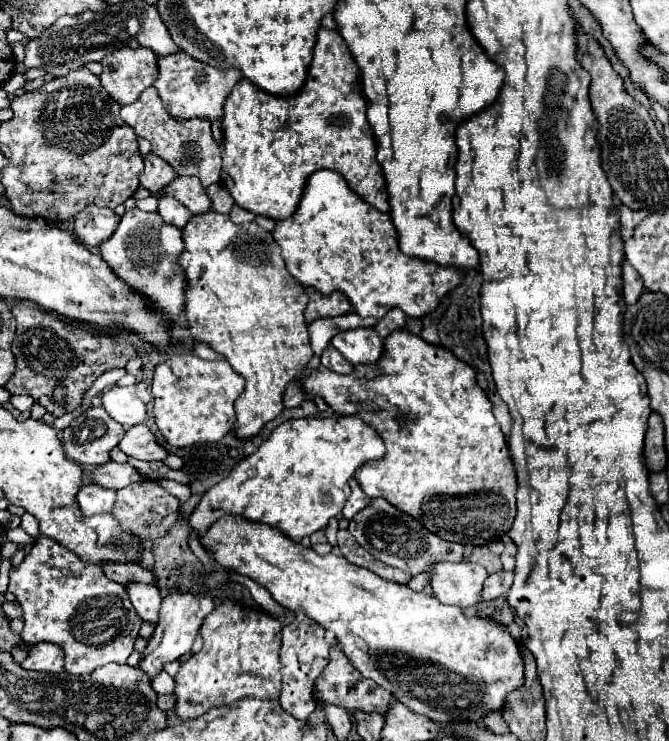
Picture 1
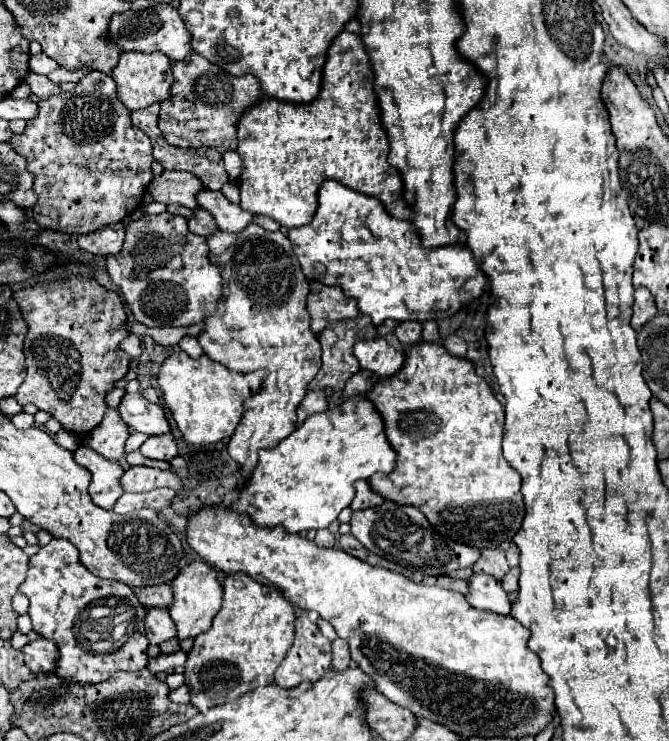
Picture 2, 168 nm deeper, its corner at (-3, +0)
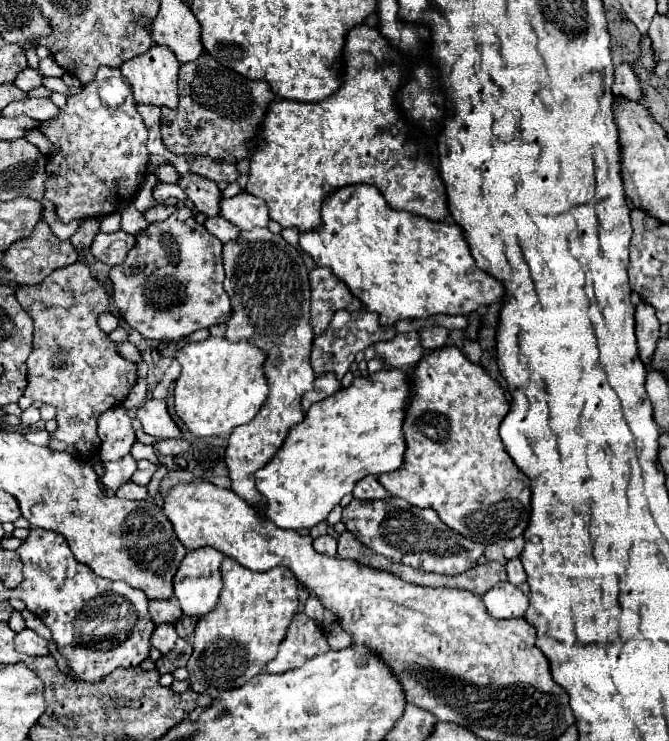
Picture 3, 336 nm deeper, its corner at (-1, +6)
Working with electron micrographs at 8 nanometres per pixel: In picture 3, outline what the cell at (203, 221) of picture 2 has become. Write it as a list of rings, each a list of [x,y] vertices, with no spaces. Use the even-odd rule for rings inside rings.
[[[222,216],[206,218],[204,226],[206,226],[206,230],[208,230],[210,234],[214,234],[216,238],[220,238],[220,242],[222,242],[222,244],[226,244],[226,242],[230,242],[230,240],[240,238],[240,228],[236,228],[234,224],[230,224],[230,222],[228,222],[226,218],[222,218]]]

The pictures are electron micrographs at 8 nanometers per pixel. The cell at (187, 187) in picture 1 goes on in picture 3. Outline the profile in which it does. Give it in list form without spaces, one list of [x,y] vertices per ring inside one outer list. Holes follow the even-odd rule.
[[[240,192],[234,198],[224,198],[220,206],[220,214],[236,224],[240,230],[252,230],[256,226],[268,226],[270,216],[268,216],[268,206],[264,200]]]

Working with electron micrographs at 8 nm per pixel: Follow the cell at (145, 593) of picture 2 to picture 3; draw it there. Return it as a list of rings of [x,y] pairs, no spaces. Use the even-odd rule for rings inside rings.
[[[172,598],[168,602],[150,602],[148,612],[150,612],[150,618],[156,626],[162,626],[162,624],[174,626],[182,616],[182,610],[180,610],[180,604],[176,598]]]

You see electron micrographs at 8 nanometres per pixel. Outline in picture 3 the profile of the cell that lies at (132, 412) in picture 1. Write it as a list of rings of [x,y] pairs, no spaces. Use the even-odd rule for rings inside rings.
[[[146,400],[138,408],[138,420],[142,422],[142,428],[146,434],[154,436],[156,440],[168,440],[168,438],[180,438],[182,432],[168,414],[168,408],[164,400]]]

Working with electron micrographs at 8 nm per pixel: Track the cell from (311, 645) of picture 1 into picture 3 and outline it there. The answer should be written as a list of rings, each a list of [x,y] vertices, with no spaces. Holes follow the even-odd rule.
[[[296,614],[288,626],[284,640],[280,642],[278,654],[268,662],[266,672],[280,674],[292,670],[296,666],[302,666],[316,654],[324,654],[328,650],[330,646],[324,636],[324,630],[306,614]]]

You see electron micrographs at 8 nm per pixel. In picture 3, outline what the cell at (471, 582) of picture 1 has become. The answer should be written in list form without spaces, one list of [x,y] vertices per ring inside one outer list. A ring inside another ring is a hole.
[[[502,582],[484,594],[484,604],[494,618],[524,618],[528,608],[528,596],[514,584]]]

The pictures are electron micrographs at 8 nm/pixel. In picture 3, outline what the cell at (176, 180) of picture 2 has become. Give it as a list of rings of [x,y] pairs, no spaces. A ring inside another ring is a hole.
[[[184,174],[180,178],[178,186],[188,194],[188,198],[194,202],[198,212],[206,214],[208,218],[220,214],[222,192],[214,182],[202,178],[198,174]]]

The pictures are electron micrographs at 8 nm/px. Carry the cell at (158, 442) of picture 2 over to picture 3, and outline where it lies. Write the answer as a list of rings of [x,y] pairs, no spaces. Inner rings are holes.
[[[176,438],[176,440],[164,440],[164,442],[156,442],[154,448],[158,450],[158,454],[162,456],[182,456],[190,444],[184,438]]]

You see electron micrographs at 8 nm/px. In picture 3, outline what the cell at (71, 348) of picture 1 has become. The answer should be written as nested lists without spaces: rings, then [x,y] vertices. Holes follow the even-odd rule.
[[[82,262],[52,272],[42,286],[18,286],[16,298],[34,318],[34,350],[28,358],[28,386],[24,396],[56,406],[58,430],[52,432],[48,448],[68,452],[80,462],[98,454],[96,434],[102,412],[120,406],[138,382],[136,364],[116,352],[116,344],[98,328],[98,314],[108,310],[104,286]]]

